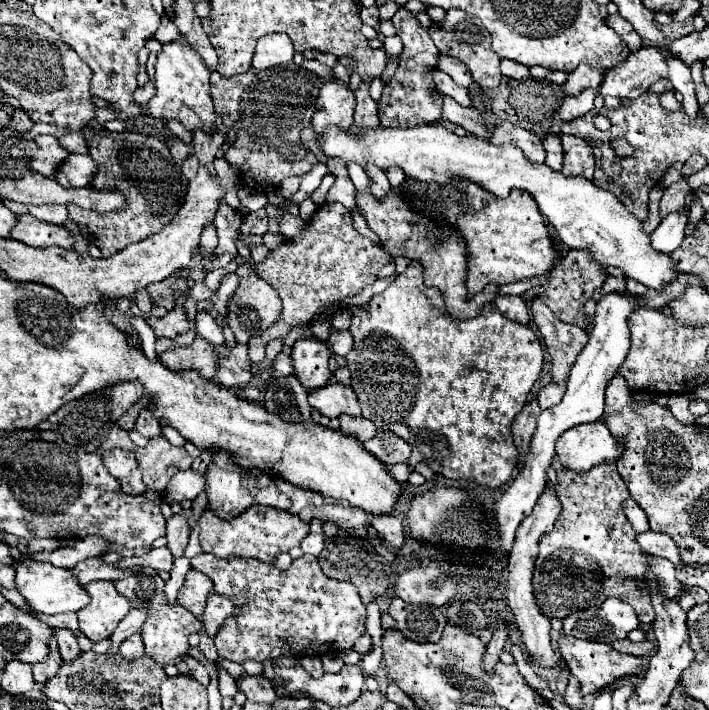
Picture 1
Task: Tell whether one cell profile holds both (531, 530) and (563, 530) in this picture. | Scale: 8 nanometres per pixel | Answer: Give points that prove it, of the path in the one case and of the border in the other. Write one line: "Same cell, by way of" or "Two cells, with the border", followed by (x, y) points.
Two cells, with the border (541, 610), (534, 594), (532, 582), (541, 537), (553, 530), (554, 524), (561, 512), (560, 499), (556, 494), (555, 487)

